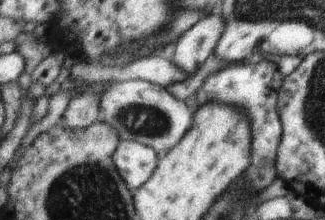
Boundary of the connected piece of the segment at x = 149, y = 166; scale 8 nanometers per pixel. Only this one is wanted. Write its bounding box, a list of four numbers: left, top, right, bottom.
[113,140,160,193]

